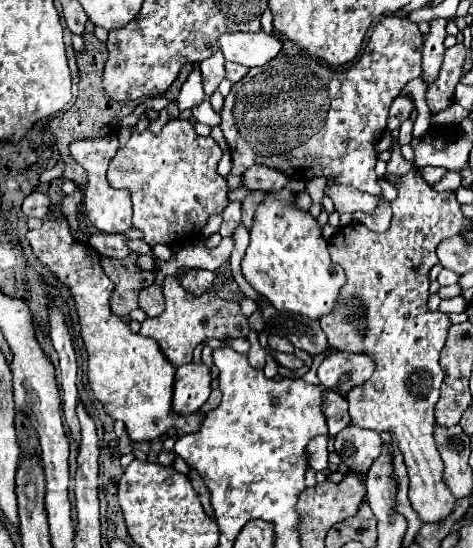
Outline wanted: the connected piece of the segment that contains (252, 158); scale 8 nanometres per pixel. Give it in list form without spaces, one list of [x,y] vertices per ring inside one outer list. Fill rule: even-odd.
[[[383,16],[371,32],[363,56],[349,68],[333,68],[307,54],[279,54],[265,66],[251,68],[243,80],[233,84],[221,110],[221,130],[233,156],[233,170],[227,178],[229,188],[243,186],[241,176],[249,166],[265,164],[283,172],[287,178],[307,182],[317,176],[327,176],[333,182],[351,184],[367,194],[383,194],[379,176],[375,174],[375,144],[385,132],[391,102],[403,92],[409,80],[423,72],[419,48],[423,48],[423,36],[415,22],[407,16]]]

